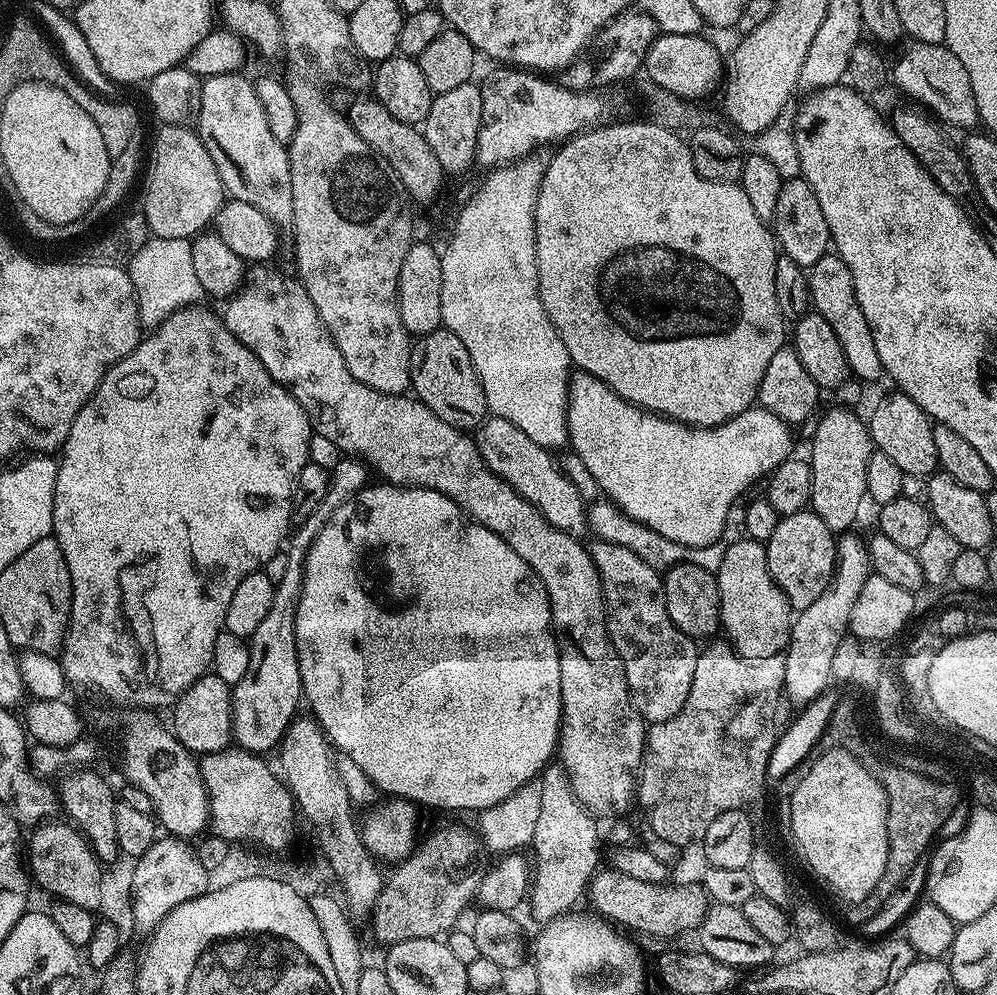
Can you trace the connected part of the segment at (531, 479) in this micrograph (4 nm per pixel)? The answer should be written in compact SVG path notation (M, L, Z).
M489 415L479 428L475 429L476 448L482 454L484 464L491 472L498 474L516 493L526 498L539 508L547 520L555 528L564 532L575 533L576 528L583 529L586 524L586 503L580 496L580 491L568 480L561 467L556 466L549 449L538 446L514 422L506 422L506 418Z

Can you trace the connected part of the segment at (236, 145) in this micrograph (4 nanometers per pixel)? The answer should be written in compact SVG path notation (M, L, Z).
M233 74L210 76L201 83L198 135L218 170L225 193L233 200L246 202L246 206L254 206L254 210L262 210L274 229L291 229L294 194L290 194L288 150L274 138L251 79Z

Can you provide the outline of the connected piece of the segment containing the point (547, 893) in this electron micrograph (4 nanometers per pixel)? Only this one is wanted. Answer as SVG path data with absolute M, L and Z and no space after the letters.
M550 764L541 773L541 811L534 829L532 850L536 856L532 889L528 898L530 914L537 924L567 915L595 875L598 864L598 834L595 819L587 812L569 786L568 776L558 764Z

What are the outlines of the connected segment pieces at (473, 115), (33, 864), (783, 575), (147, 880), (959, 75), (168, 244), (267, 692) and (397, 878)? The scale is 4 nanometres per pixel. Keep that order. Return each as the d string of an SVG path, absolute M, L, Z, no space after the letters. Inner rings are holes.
M469 82L454 86L454 90L433 95L430 114L424 119L422 131L426 142L430 142L430 150L434 150L445 173L464 172L471 164L477 163L476 147L481 118L482 94L479 83Z
M46 822L35 829L32 837L26 840L26 860L30 865L30 876L36 880L48 892L53 892L54 897L66 903L73 903L74 906L89 910L99 909L101 901L100 877L102 873L101 861L96 859L92 853L92 847L88 845L87 839L71 823L52 824L56 822Z
M805 510L780 517L778 530L774 530L766 542L768 565L774 582L786 594L794 610L810 606L810 602L815 602L828 589L836 570L836 541L837 537L816 512Z
M164 834L139 857L135 867L132 890L133 922L137 929L155 930L182 902L190 902L209 891L209 865L191 848L189 841Z
M944 44L911 45L913 48L891 69L890 76L902 91L913 96L917 105L923 106L937 121L945 125L953 124L956 128L972 130L979 125L980 111L976 101L976 86L966 74L966 66L954 58L954 54ZM945 120L945 121L944 121Z
M149 238L142 250L138 250L138 254L134 254L134 258L128 261L126 267L134 282L140 322L145 329L156 328L170 314L174 314L180 308L195 305L199 301L196 299L205 295L202 286L198 286L191 253L191 239Z
M341 458L338 466L330 470L328 477L328 493L326 498L322 498L322 506L310 514L299 525L300 528L291 533L290 539L286 544L286 553L289 556L286 574L282 580L276 584L274 602L270 602L270 611L266 613L265 620L258 625L258 630L250 637L250 667L242 677L242 682L238 682L232 688L232 739L239 747L248 752L257 754L268 754L272 747L274 749L281 743L284 733L291 726L292 721L298 716L296 707L302 704L302 689L300 686L300 667L298 666L298 650L296 649L296 635L294 634L294 618L296 617L296 603L300 597L300 587L304 577L304 559L308 553L308 547L314 542L314 538L322 530L322 526L342 506L347 500L353 499L369 483L370 472L361 461L355 458Z
M452 824L449 828L440 828L428 837L423 837L422 843L413 851L408 859L401 861L392 877L383 881L383 888L377 898L376 906L372 909L370 923L377 938L384 946L398 942L406 942L414 938L430 938L435 940L452 932L457 927L456 919L468 908L468 903L477 899L480 883L486 871L484 864L486 848L481 837L475 831L463 828L460 824Z

